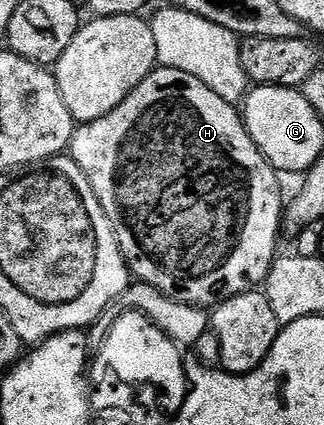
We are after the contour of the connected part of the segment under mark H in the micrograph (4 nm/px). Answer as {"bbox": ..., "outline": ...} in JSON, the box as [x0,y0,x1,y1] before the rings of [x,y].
{"bbox":[68,68,284,307],"outline":[[[154,68],[146,76],[144,83],[140,83],[140,87],[131,91],[128,99],[124,99],[124,103],[116,107],[116,111],[108,111],[108,115],[79,124],[75,128],[68,155],[77,163],[80,171],[84,171],[86,185],[96,195],[100,207],[104,207],[106,217],[114,229],[114,237],[118,240],[122,258],[126,260],[126,266],[137,280],[156,287],[164,295],[180,303],[199,307],[219,305],[220,302],[241,293],[257,290],[265,282],[275,258],[280,253],[278,228],[281,230],[284,225],[284,197],[282,201],[282,189],[278,186],[280,177],[248,135],[243,114],[235,106],[220,99],[220,95],[216,95],[212,87],[204,87],[204,83],[196,79],[196,75],[188,75],[179,69]]]}

